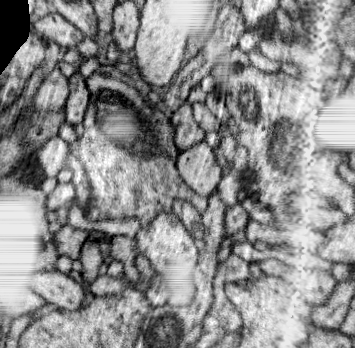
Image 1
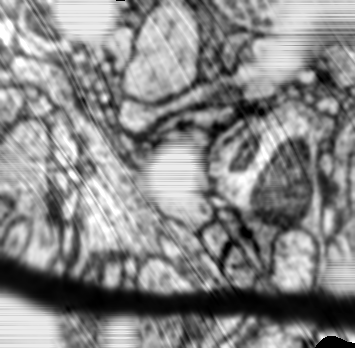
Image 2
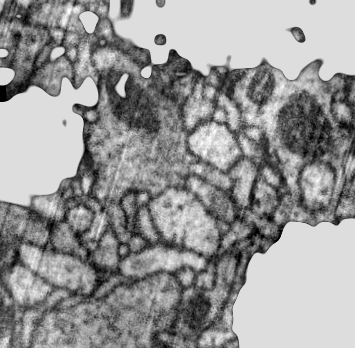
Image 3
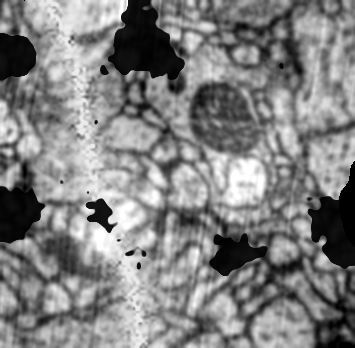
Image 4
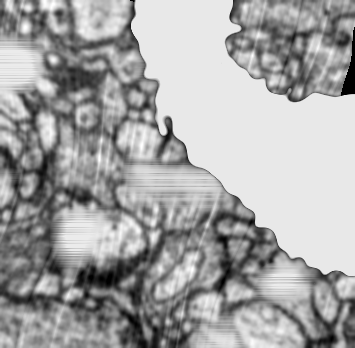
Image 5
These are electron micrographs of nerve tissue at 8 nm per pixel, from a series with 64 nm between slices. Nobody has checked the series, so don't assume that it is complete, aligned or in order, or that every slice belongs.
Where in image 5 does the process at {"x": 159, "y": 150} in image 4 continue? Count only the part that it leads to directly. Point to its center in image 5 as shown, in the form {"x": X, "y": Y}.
{"x": 174, "y": 149}

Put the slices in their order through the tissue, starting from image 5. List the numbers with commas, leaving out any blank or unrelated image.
5, 4, 2, 3, 1

